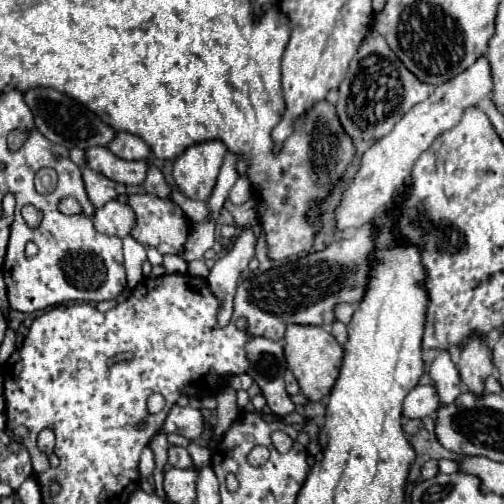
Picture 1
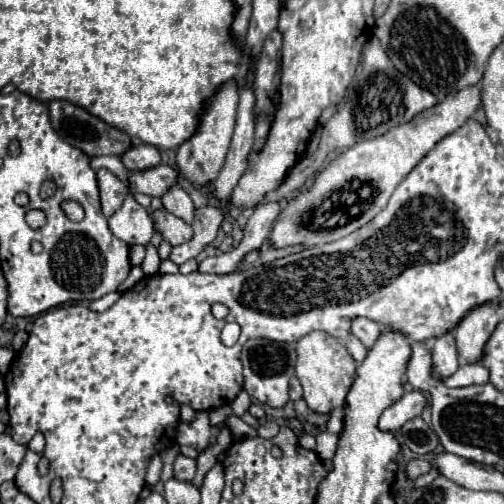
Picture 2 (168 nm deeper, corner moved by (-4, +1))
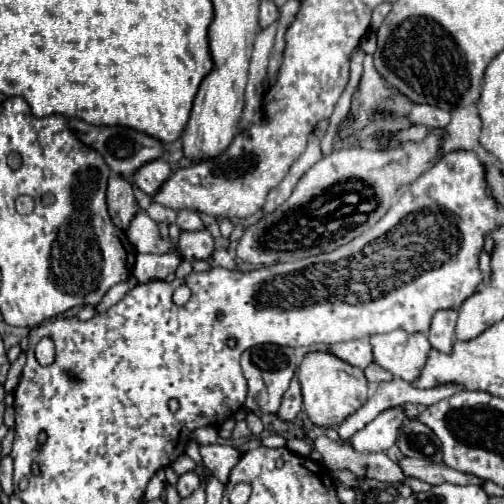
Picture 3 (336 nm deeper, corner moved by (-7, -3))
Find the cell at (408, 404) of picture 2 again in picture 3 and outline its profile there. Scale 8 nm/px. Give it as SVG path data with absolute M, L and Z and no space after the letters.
M402 408L384 410L370 424L366 424L362 430L358 430L350 438L352 448L358 450L358 452L388 450L390 446L396 444L402 420L404 420L404 410Z

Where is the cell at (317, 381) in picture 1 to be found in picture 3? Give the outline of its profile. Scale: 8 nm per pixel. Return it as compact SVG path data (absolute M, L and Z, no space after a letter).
M310 352L300 364L298 378L302 384L302 396L304 396L304 410L312 424L316 426L338 426L342 424L350 414L354 414L368 398L368 386L364 372L360 368L354 368L336 356L328 352Z

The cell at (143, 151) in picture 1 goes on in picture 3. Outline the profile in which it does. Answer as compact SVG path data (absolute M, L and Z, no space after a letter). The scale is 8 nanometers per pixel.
M158 158L156 162L144 164L144 166L134 174L132 180L134 180L134 184L136 184L144 194L154 196L154 194L160 190L160 186L170 178L170 174L172 174L170 166L168 166L162 158Z

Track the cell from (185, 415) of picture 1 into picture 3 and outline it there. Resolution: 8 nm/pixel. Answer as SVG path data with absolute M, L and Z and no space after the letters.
M210 444L210 446L200 446L200 454L204 460L204 466L212 472L214 478L218 478L222 484L228 482L230 470L236 466L240 460L240 450L234 446L220 446L220 444Z

